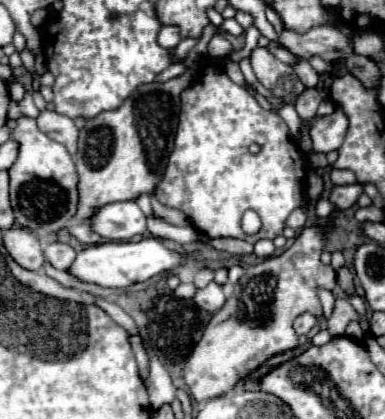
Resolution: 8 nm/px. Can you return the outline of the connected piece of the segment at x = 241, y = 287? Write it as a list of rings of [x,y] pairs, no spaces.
[[[318,227],[302,229],[294,245],[280,257],[270,257],[248,267],[232,287],[224,307],[214,313],[206,325],[202,339],[196,343],[184,365],[184,381],[196,403],[232,391],[240,381],[246,381],[262,367],[266,359],[300,347],[292,327],[294,319],[304,311],[322,311],[316,287],[332,291],[336,285],[336,271],[320,261],[324,235],[306,235],[306,231],[318,231]]]

